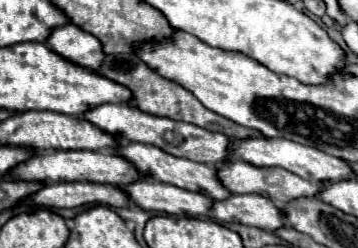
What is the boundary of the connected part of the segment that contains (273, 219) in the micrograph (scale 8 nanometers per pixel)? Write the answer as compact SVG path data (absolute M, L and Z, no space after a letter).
M233 193L223 201L213 201L211 215L217 221L235 221L265 231L275 231L283 225L283 217L277 203L253 193Z

